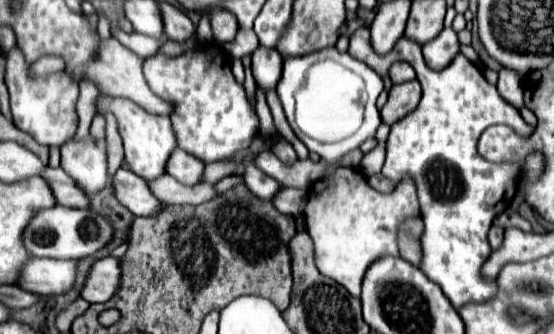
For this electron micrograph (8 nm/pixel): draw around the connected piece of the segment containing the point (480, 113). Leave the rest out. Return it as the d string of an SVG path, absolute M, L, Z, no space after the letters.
M359 28L349 38L349 54L367 62L381 78L389 76L393 62L409 62L423 88L421 104L405 118L391 126L387 138L387 158L383 164L383 176L391 182L399 182L409 172L419 186L421 218L425 222L423 232L423 274L441 286L455 310L465 304L487 302L497 294L497 278L485 278L481 266L491 254L487 232L495 220L495 214L503 212L517 192L517 178L521 174L519 162L487 162L477 152L477 140L481 132L493 124L507 124L521 138L529 138L534 127L521 118L519 110L509 102L503 102L497 88L489 84L483 72L469 62L463 54L445 70L431 70L421 54L421 46L409 38L401 38L395 48L379 56L369 44L369 30Z

